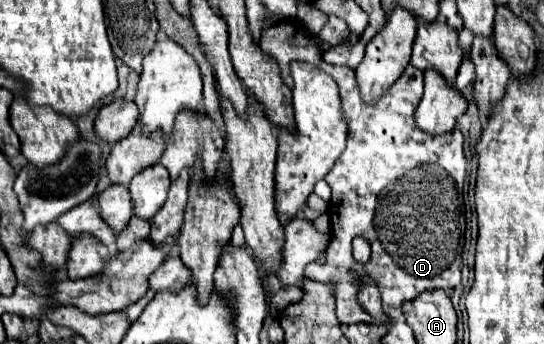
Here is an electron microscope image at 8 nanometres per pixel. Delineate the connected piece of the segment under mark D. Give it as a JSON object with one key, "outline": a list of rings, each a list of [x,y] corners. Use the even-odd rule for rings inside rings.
{"outline":[[[285,18],[279,24],[269,26],[263,32],[261,48],[265,56],[269,56],[275,64],[279,64],[283,82],[291,82],[289,76],[289,62],[291,60],[305,60],[313,66],[321,68],[339,86],[343,112],[349,118],[349,136],[347,136],[347,148],[337,158],[331,172],[325,176],[327,184],[333,190],[333,198],[329,202],[329,218],[331,218],[331,242],[327,248],[327,262],[325,266],[319,266],[317,262],[309,264],[305,270],[307,278],[331,284],[335,290],[337,300],[337,318],[341,324],[359,324],[359,322],[373,323],[373,319],[355,300],[357,288],[353,284],[353,276],[369,276],[379,284],[383,310],[393,320],[405,320],[403,316],[403,302],[417,298],[421,292],[433,292],[433,290],[445,290],[451,292],[457,284],[461,284],[461,216],[463,216],[463,182],[467,176],[467,158],[463,150],[463,134],[455,128],[451,134],[445,136],[427,136],[417,130],[413,122],[413,112],[423,96],[423,72],[407,66],[401,78],[391,86],[391,90],[385,92],[385,96],[375,106],[365,106],[361,102],[361,94],[355,82],[355,70],[349,66],[331,66],[323,62],[323,52],[315,44],[315,40],[309,36],[309,32],[303,30],[303,24],[297,18]],[[355,236],[363,236],[371,244],[371,258],[365,264],[359,264],[351,254],[351,240]]]}

